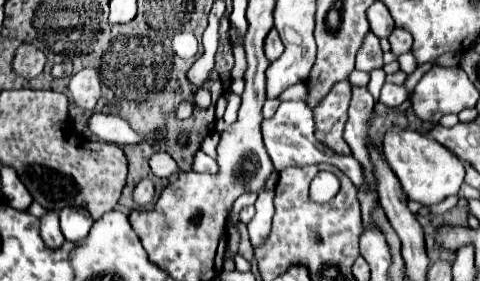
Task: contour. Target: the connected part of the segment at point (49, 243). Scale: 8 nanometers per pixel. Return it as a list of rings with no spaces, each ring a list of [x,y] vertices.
[[[48,211],[40,221],[42,221],[40,235],[42,235],[46,247],[52,249],[52,251],[60,249],[66,239],[64,239],[64,235],[62,235],[62,231],[60,231],[60,225],[58,225],[58,213]]]

